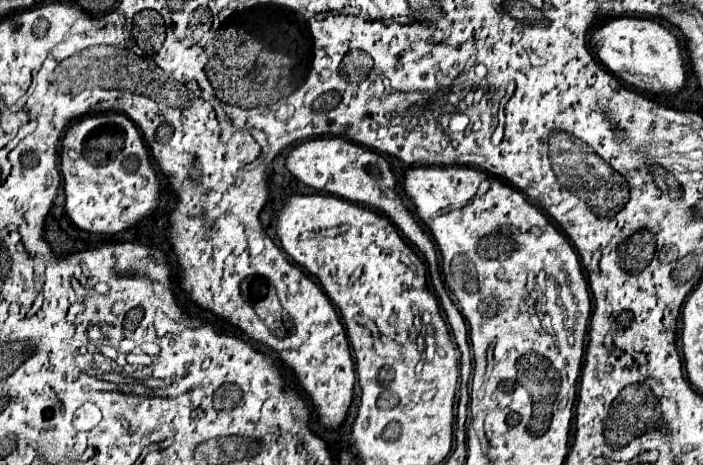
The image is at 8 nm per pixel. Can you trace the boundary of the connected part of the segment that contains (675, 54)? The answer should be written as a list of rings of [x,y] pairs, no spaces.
[[[621,16],[591,30],[589,38],[591,50],[597,54],[603,66],[605,64],[615,76],[619,76],[627,84],[653,94],[677,92],[683,88],[687,70],[683,64],[681,46],[677,38],[661,24],[649,18]]]

